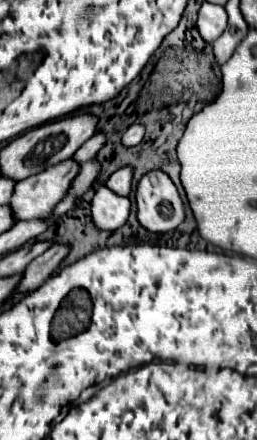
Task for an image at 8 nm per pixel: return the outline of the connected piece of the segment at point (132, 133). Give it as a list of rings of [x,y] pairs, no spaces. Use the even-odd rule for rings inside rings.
[[[131,125],[131,127],[123,133],[121,143],[123,143],[123,147],[135,147],[135,145],[141,143],[143,135],[145,135],[145,127],[143,127],[143,125]]]

